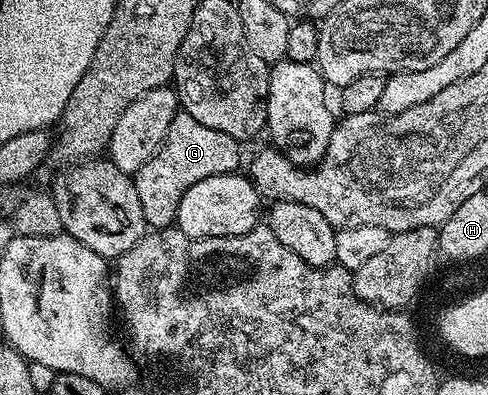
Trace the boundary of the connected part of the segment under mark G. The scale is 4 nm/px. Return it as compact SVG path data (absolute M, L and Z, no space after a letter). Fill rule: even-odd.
M179 110L172 125L168 125L166 142L162 144L162 148L133 176L136 193L140 193L140 209L144 209L147 228L171 226L178 218L180 197L184 197L184 193L188 193L188 189L192 189L196 181L204 181L204 177L213 175L237 172L238 148L240 143L228 133L200 125L188 112Z

